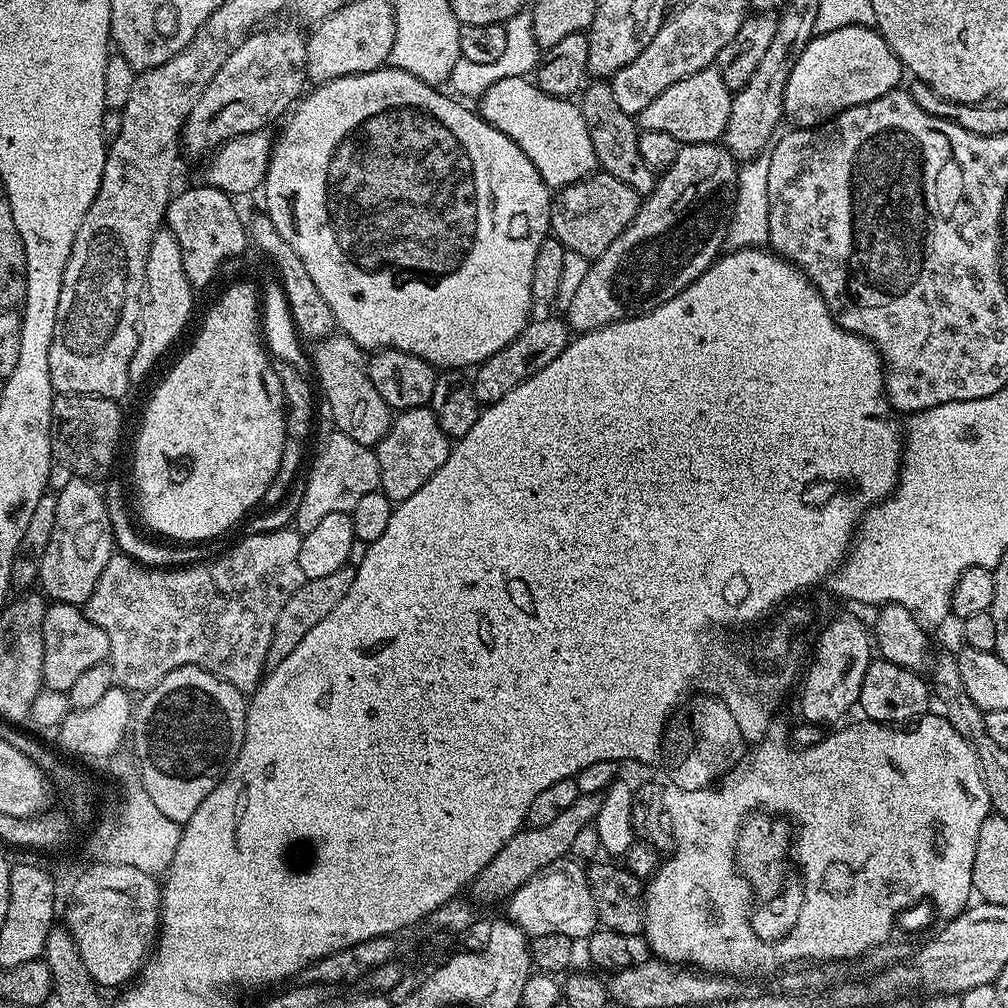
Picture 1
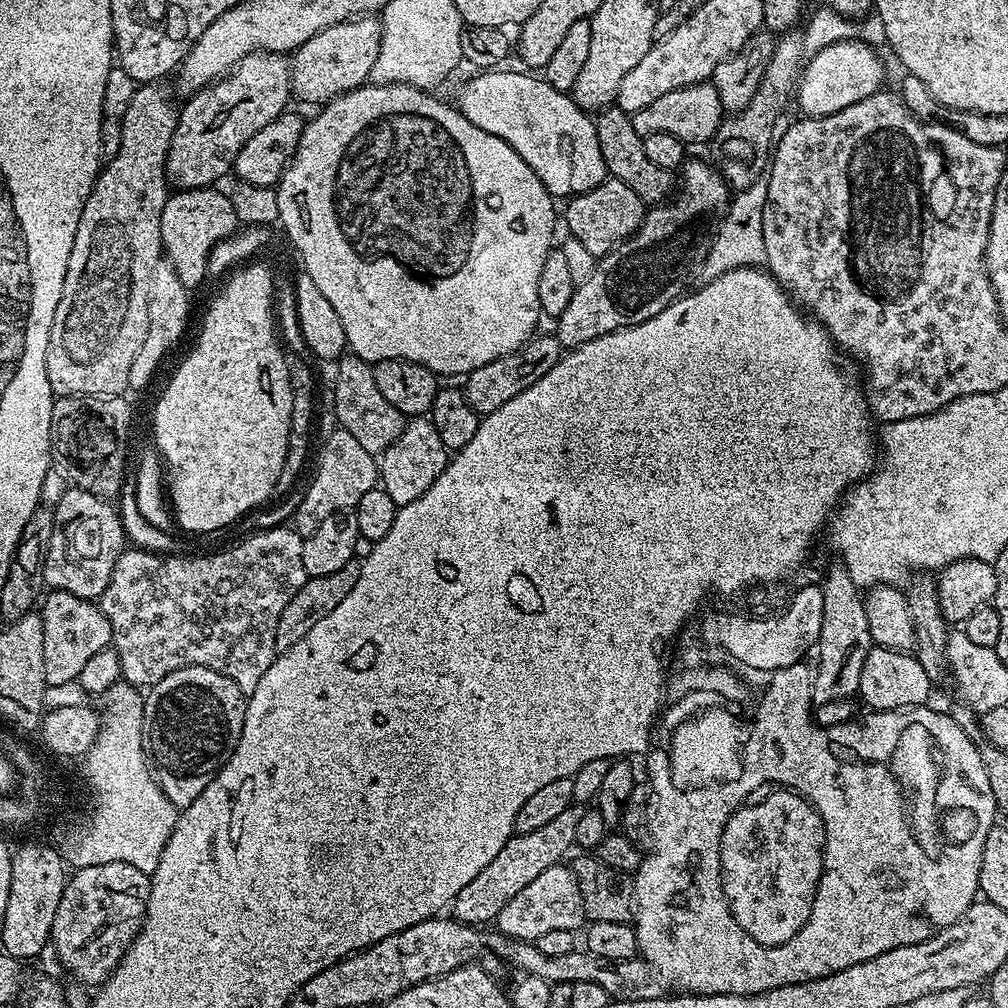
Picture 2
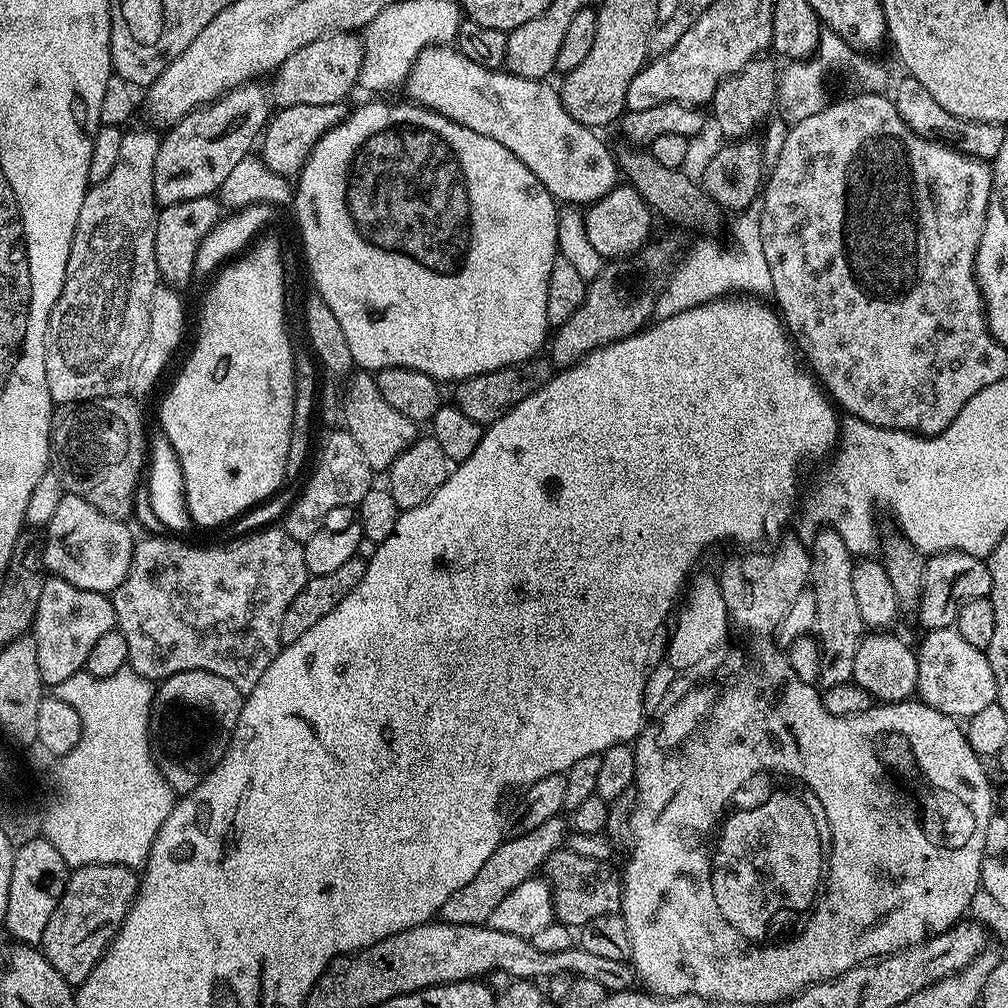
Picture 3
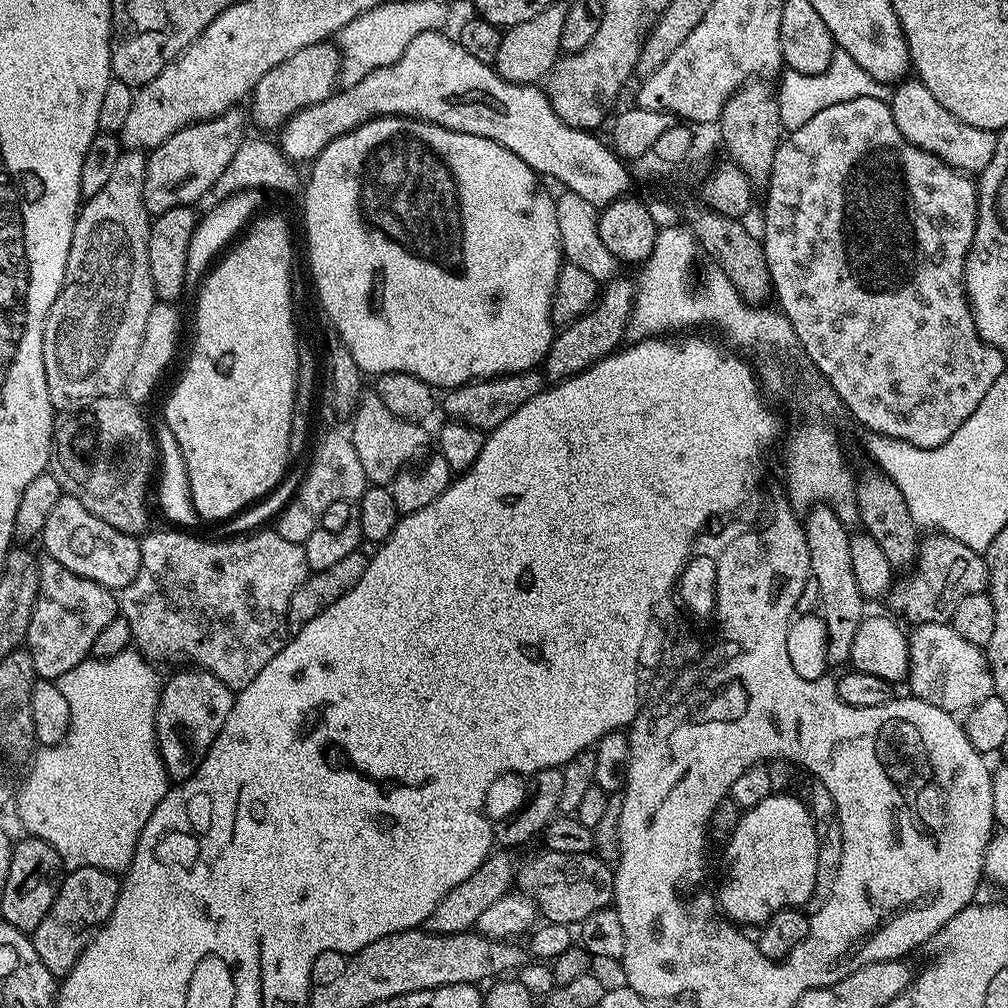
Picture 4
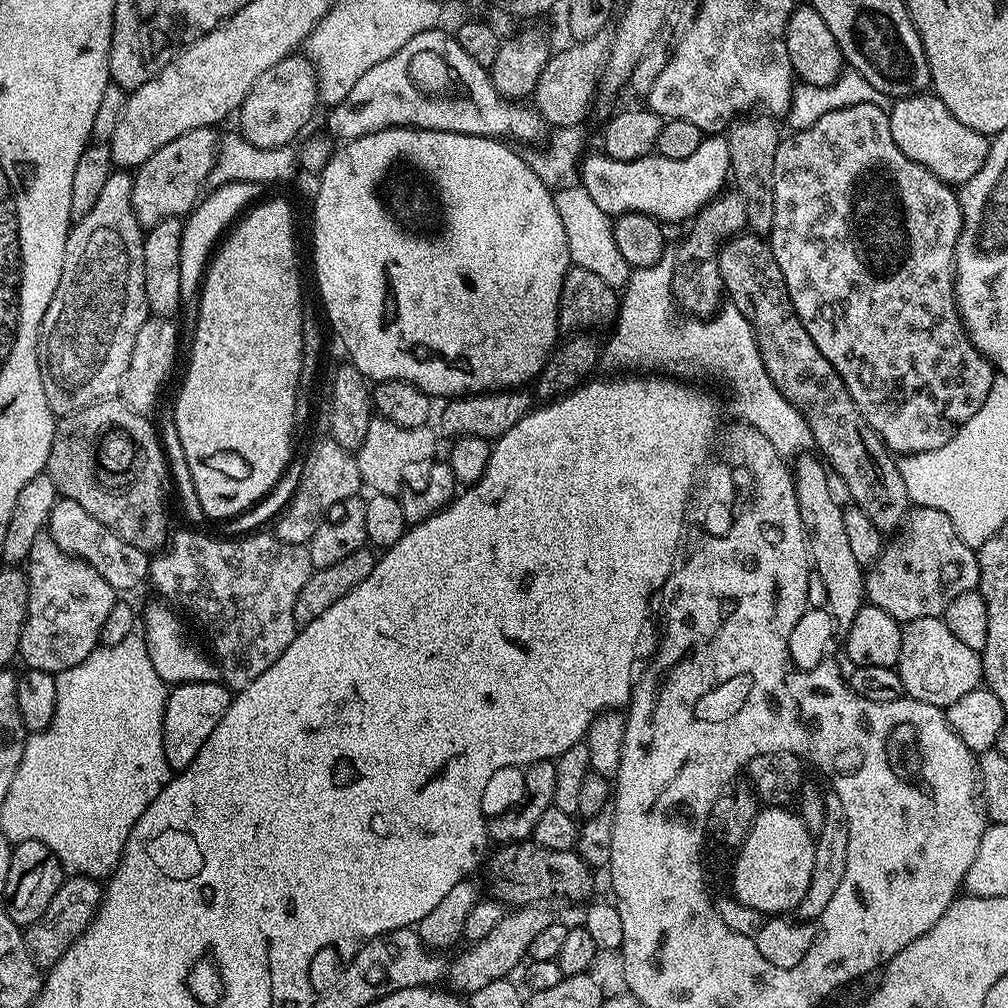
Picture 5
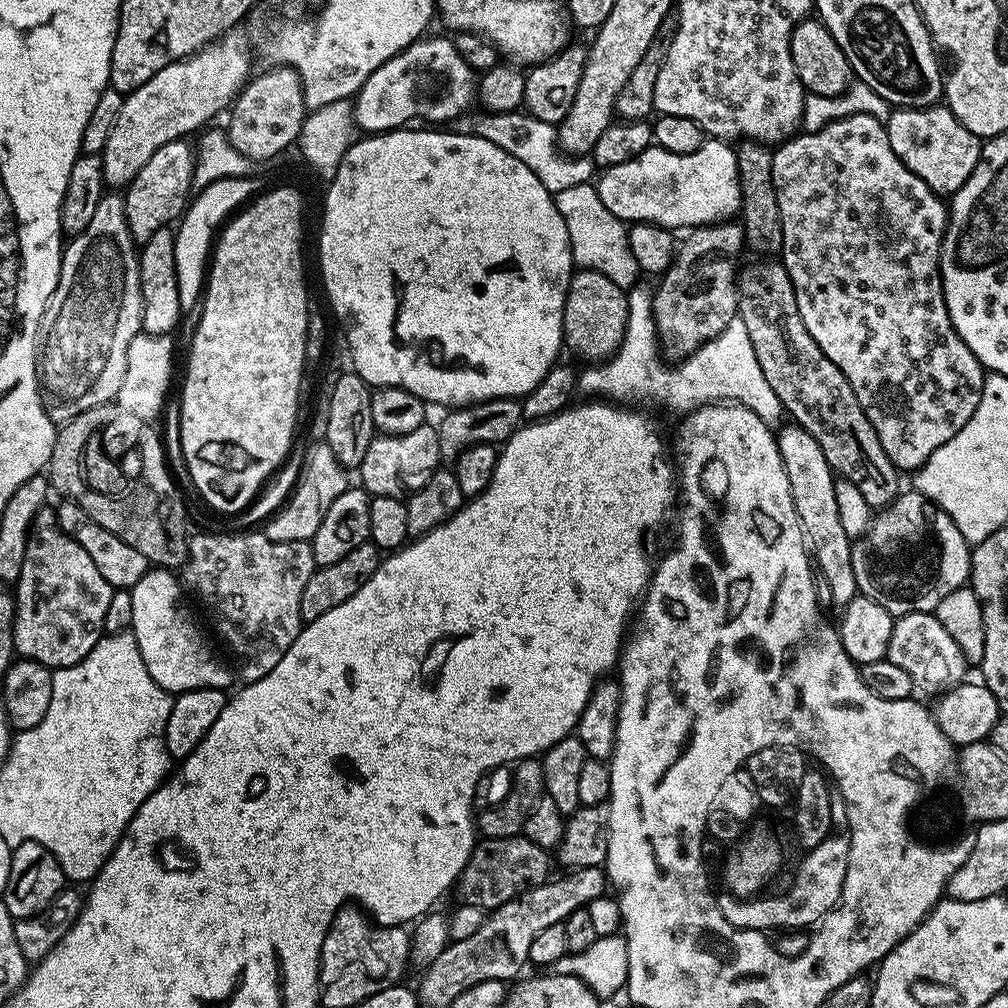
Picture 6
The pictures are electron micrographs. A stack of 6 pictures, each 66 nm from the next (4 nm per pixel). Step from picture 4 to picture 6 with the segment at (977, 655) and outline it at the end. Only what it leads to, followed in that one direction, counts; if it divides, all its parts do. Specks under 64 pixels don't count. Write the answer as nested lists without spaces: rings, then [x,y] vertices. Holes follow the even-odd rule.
[[[911,612],[895,617],[886,658],[906,670],[920,692],[935,694],[956,687],[965,679],[964,671],[970,668],[962,650],[958,650],[958,642],[946,634],[946,626],[942,626],[942,622],[938,622],[936,615],[930,612]]]

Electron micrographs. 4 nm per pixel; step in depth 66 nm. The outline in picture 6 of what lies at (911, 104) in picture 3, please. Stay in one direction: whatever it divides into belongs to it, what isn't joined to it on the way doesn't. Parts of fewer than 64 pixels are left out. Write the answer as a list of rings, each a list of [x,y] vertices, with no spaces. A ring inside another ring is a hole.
[[[947,106],[930,108],[896,108],[886,116],[886,127],[890,138],[890,150],[902,158],[902,162],[930,190],[934,190],[942,198],[952,197],[974,174],[974,166],[978,166],[978,158],[982,147],[981,137],[974,135]]]

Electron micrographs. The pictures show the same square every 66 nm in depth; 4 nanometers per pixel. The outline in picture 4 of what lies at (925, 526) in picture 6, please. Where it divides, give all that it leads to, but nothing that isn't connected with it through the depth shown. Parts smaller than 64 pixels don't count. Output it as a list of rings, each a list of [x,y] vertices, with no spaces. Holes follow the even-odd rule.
[[[928,534],[923,537],[919,541],[915,563],[907,574],[901,576],[904,577],[901,580],[899,577],[893,583],[892,590],[886,597],[886,604],[893,608],[891,611],[901,621],[909,620],[909,625],[912,626],[949,623],[954,614],[954,606],[958,606],[962,598],[970,598],[970,594],[978,594],[988,587],[985,557],[956,541],[954,537],[943,534]]]

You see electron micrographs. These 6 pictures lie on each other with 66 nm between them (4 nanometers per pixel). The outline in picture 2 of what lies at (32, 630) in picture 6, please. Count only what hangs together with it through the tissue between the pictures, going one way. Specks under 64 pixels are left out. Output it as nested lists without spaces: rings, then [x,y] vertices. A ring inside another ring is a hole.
[[[55,590],[43,597],[38,611],[42,618],[42,670],[46,670],[48,686],[66,686],[79,681],[86,662],[90,662],[98,650],[112,643],[112,631],[106,614],[99,603]]]

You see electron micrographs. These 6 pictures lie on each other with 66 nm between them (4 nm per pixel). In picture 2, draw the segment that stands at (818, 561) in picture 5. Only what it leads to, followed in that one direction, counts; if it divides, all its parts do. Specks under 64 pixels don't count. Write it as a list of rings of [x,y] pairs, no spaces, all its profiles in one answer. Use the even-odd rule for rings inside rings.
[[[839,562],[833,564],[833,568],[825,574],[824,580],[822,579],[820,584],[823,617],[820,640],[814,648],[815,654],[817,653],[817,664],[816,668],[814,664],[814,675],[812,676],[812,702],[816,706],[835,700],[846,700],[859,693],[862,682],[862,665],[866,662],[866,654],[874,647],[870,638],[870,622],[866,622],[866,610],[861,589],[857,588],[843,564]]]

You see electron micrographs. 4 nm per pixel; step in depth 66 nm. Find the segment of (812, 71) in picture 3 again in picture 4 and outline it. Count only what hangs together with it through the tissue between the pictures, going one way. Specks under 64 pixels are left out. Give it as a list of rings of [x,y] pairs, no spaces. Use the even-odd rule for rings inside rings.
[[[839,50],[832,55],[830,66],[826,66],[822,74],[798,74],[785,71],[780,78],[780,88],[778,84],[775,93],[780,127],[785,133],[798,130],[798,126],[806,126],[806,122],[810,122],[814,114],[826,110],[826,106],[838,106],[854,98],[878,98],[891,101],[894,91],[893,85],[875,80],[873,76],[866,74],[866,70],[862,70],[862,66],[858,66],[858,62],[854,62],[854,58],[850,58],[850,54]]]

